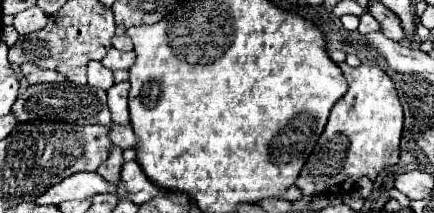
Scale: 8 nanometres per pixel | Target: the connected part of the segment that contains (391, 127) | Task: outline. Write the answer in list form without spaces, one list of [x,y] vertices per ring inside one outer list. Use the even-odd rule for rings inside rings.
[[[340,63],[338,67],[348,81],[348,93],[332,107],[328,125],[320,135],[310,161],[306,161],[296,179],[296,187],[304,195],[318,195],[340,185],[356,185],[360,177],[375,181],[382,169],[398,161],[402,105],[390,77],[378,67],[368,65],[348,67],[346,63]],[[364,119],[370,119],[372,123],[364,125]]]

